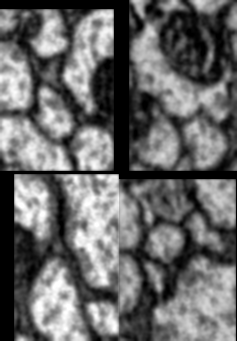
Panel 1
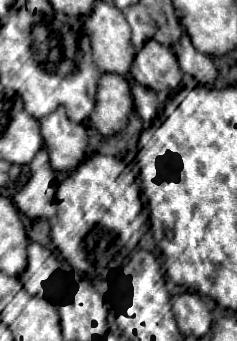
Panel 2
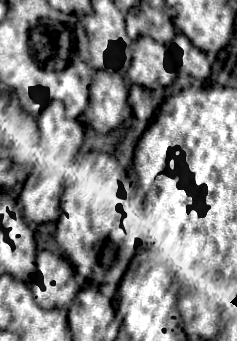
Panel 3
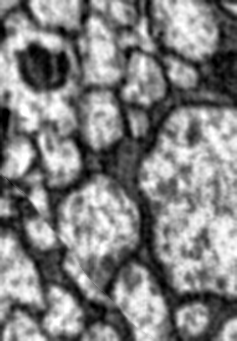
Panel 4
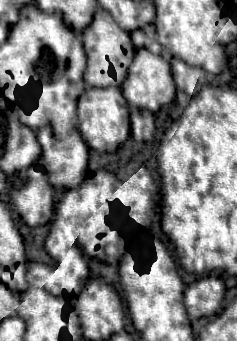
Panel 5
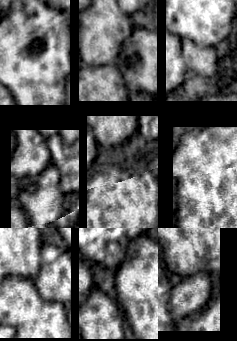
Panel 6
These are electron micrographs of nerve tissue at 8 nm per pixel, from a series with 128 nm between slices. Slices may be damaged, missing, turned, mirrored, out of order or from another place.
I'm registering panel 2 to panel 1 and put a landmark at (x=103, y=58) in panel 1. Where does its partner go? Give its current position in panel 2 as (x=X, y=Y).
(x=91, y=218)

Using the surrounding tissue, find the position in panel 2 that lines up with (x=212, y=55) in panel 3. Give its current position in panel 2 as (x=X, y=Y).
(x=218, y=59)

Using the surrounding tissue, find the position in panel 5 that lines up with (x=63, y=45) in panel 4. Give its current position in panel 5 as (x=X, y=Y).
(x=70, y=41)

